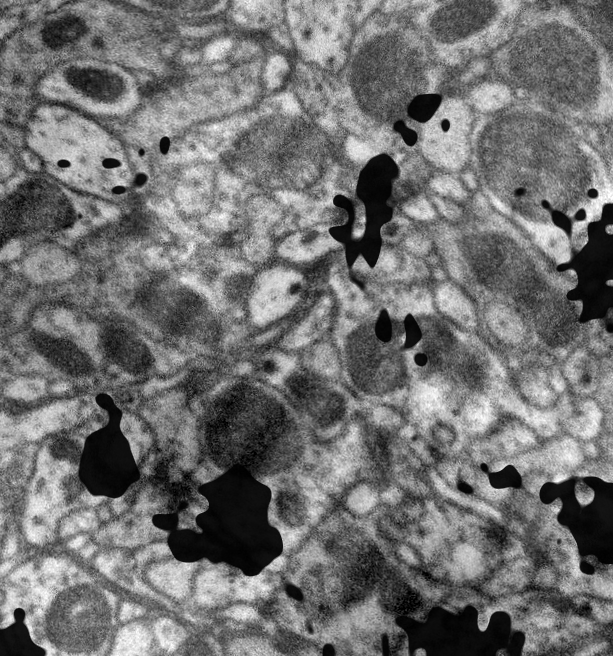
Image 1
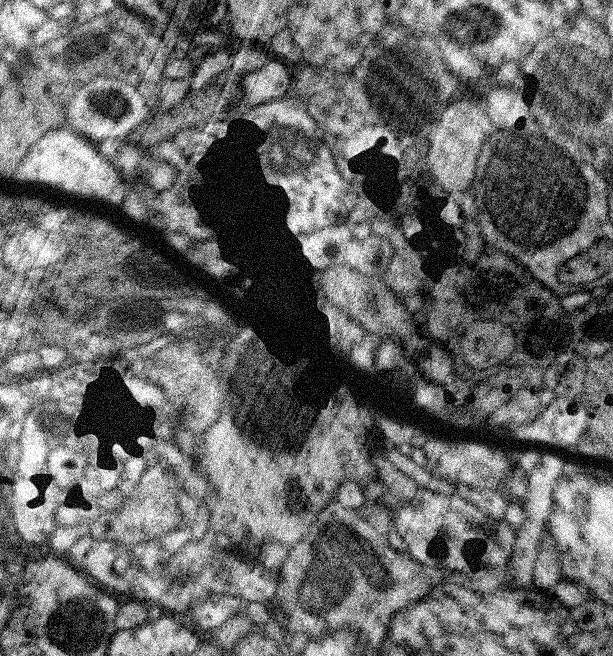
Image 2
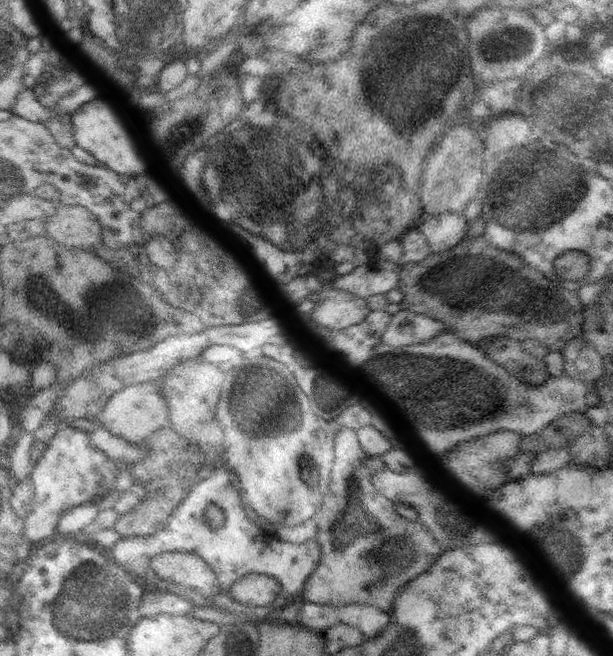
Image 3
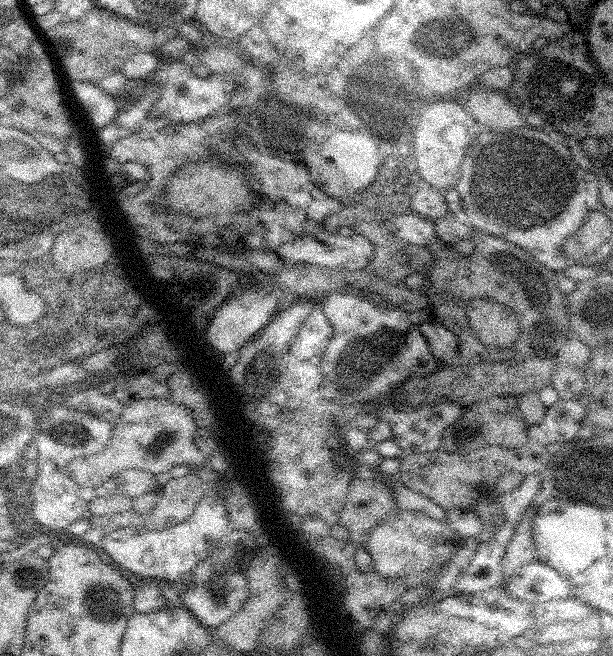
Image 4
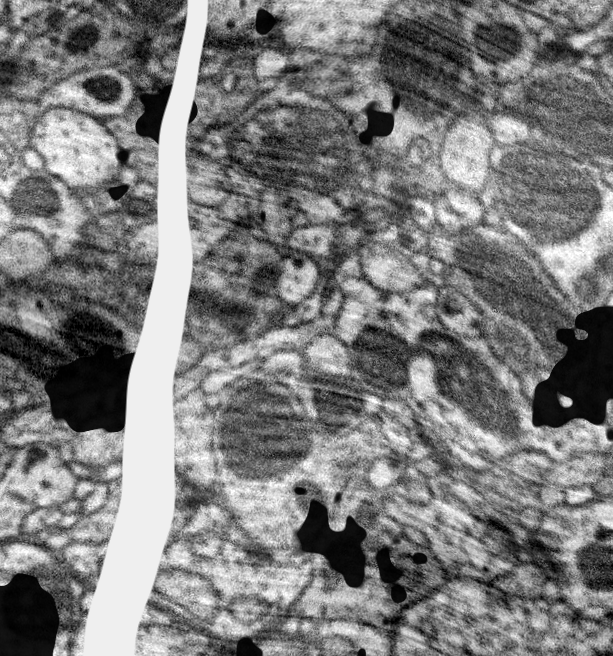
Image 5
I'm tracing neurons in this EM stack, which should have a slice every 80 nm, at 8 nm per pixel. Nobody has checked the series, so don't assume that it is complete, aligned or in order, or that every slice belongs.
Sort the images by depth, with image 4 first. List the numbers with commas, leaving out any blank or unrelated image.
4, 2, 1, 5, 3

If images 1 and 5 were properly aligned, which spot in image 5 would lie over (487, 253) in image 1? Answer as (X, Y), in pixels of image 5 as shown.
(491, 270)

